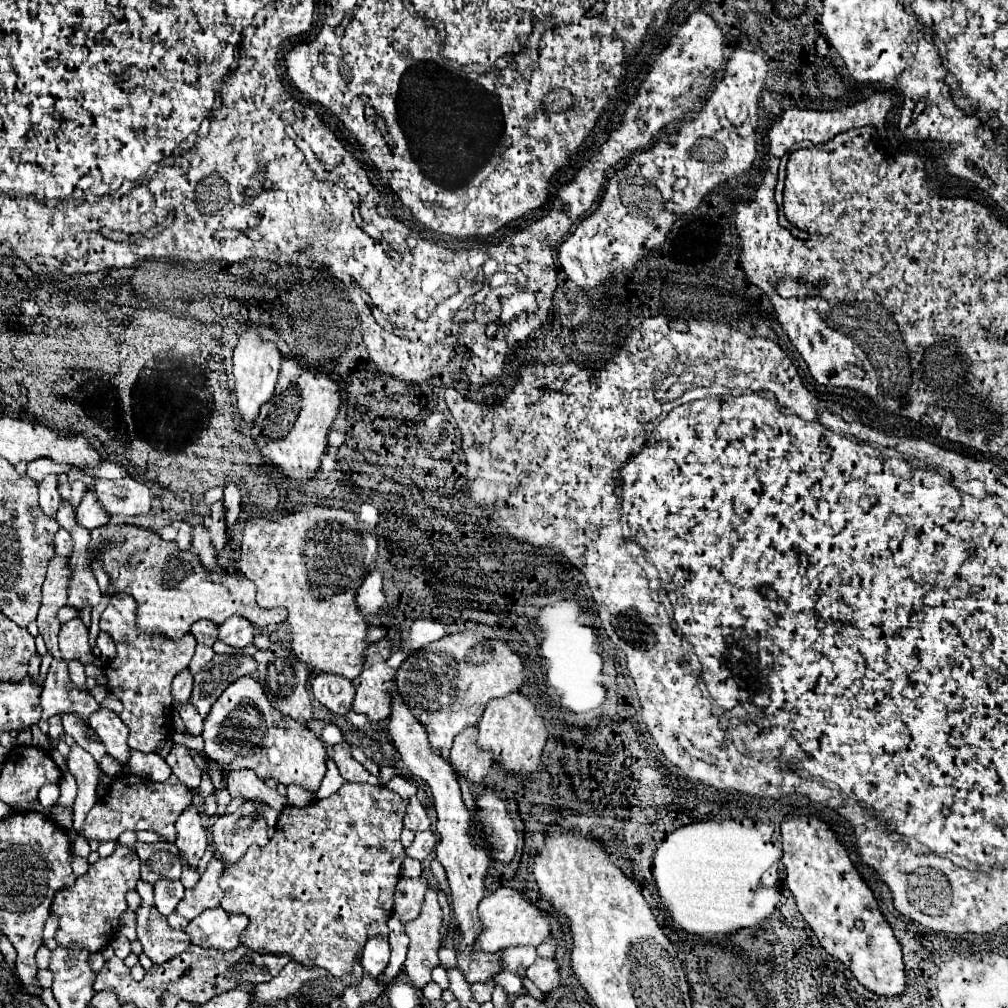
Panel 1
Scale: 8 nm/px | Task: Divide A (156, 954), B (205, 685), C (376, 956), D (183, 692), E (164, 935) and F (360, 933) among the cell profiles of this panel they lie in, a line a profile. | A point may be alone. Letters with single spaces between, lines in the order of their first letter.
A E
B
C
D
F

